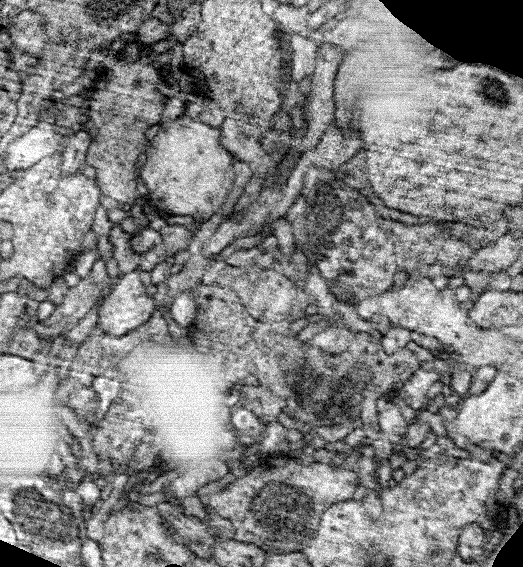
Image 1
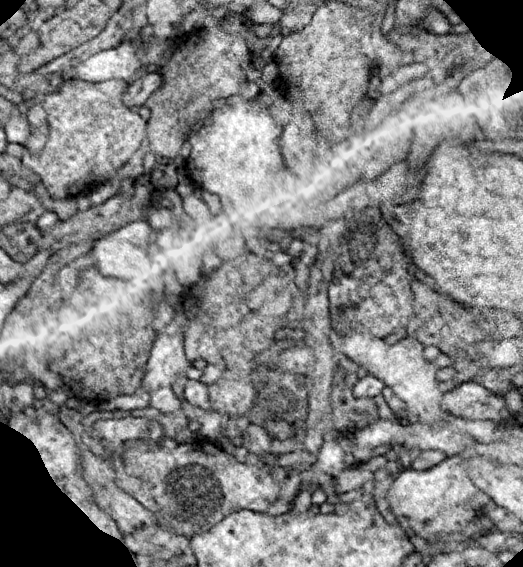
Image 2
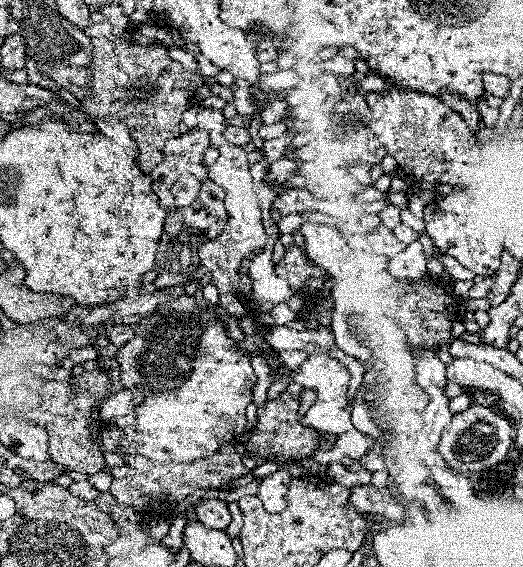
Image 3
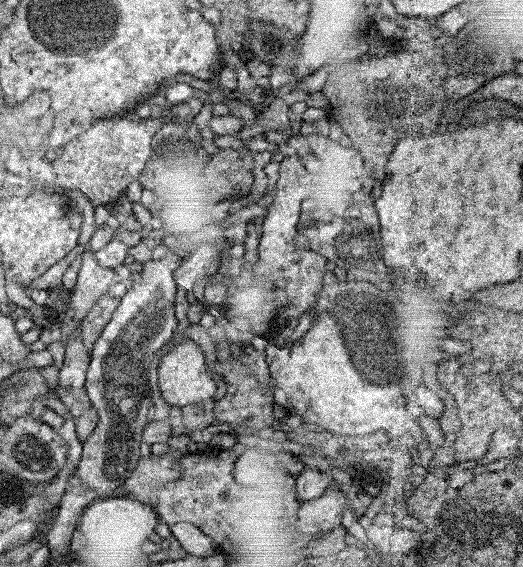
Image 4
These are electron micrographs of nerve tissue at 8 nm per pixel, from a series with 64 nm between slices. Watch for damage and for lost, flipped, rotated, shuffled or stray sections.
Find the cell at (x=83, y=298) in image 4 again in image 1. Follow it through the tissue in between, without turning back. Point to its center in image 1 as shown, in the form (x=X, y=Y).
(x=226, y=441)

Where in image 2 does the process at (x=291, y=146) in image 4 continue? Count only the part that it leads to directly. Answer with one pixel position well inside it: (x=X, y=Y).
(x=367, y=387)

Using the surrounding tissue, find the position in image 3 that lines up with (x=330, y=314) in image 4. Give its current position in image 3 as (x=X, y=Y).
(x=212, y=323)

